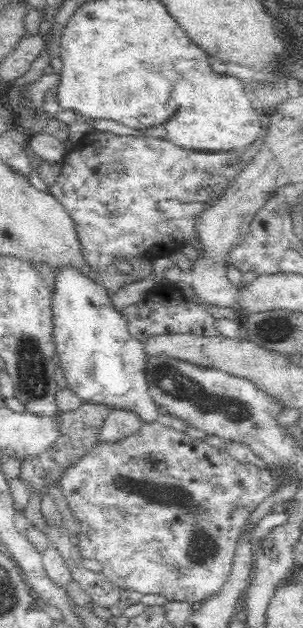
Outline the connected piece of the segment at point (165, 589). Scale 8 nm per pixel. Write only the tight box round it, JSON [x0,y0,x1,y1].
[61,421,275,604]

